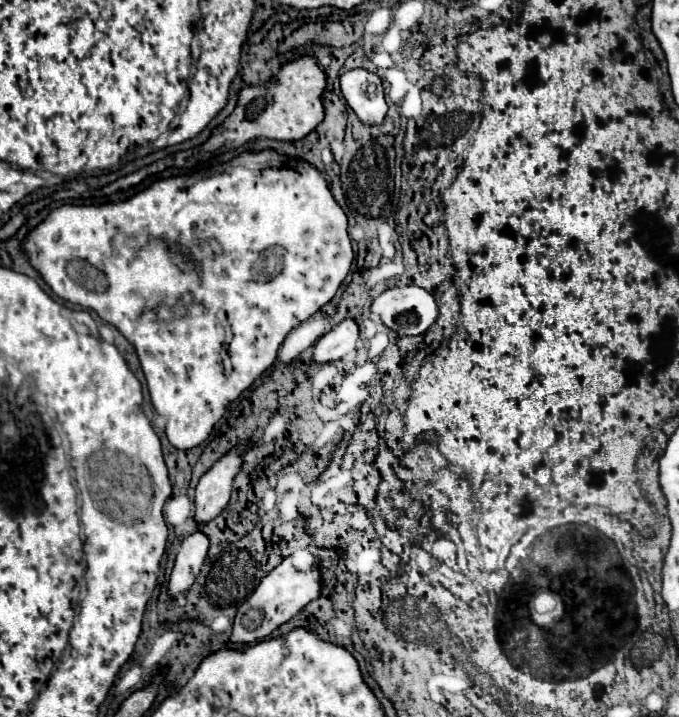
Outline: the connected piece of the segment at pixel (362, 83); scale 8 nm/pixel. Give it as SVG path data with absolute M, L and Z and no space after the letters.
M362 68L350 70L340 76L340 90L350 110L368 126L382 124L388 106L384 100L382 80Z

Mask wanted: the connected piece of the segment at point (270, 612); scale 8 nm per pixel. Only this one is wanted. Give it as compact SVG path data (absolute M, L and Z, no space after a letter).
M284 558L260 582L260 586L254 590L254 594L250 598L246 598L246 602L238 608L236 618L234 618L234 626L232 626L232 634L230 634L230 642L232 644L252 644L252 642L258 642L260 638L270 636L278 626L292 620L308 602L316 600L318 596L320 596L320 570L318 570L318 564L314 564L314 568L308 570L308 572L296 572L292 568L290 558Z

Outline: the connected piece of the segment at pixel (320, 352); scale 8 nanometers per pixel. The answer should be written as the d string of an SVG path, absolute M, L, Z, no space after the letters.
M348 318L348 320L340 322L338 326L334 326L328 334L324 334L316 342L312 360L316 364L342 360L344 356L348 356L348 352L352 352L356 348L356 342L358 342L358 324Z

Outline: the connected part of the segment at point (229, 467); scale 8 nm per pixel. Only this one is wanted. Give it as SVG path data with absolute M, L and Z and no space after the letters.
M250 444L230 450L200 478L200 482L196 486L196 498L194 498L196 524L206 524L206 522L214 520L226 508L226 504L230 500L234 476L238 474L240 464L242 464L242 456L246 452L250 452L248 446Z

